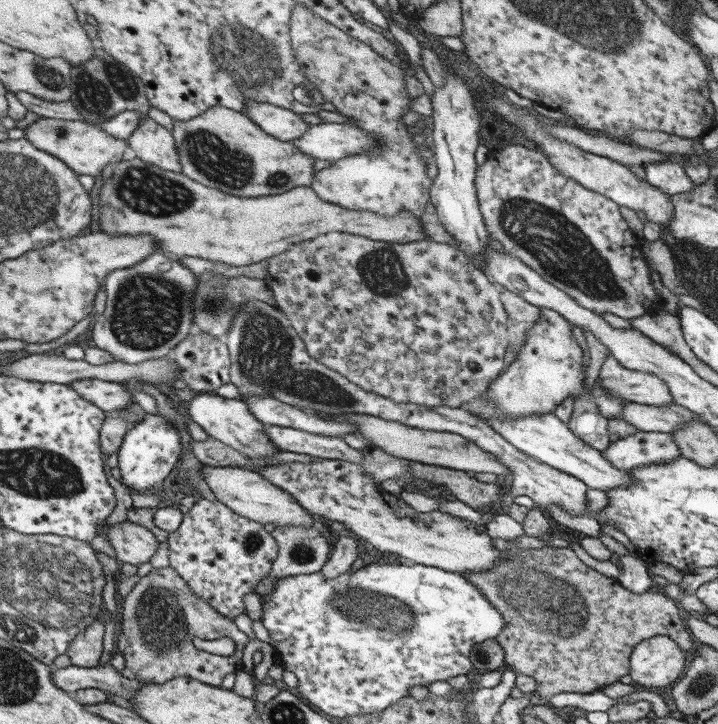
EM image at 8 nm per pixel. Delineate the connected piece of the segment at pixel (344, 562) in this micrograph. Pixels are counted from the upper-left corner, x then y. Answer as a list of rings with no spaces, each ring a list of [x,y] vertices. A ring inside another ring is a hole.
[[[351,534],[348,536],[334,537],[329,558],[320,568],[320,576],[325,581],[329,581],[339,574],[343,574],[343,572],[349,569],[349,566],[359,553],[360,547],[351,538]]]

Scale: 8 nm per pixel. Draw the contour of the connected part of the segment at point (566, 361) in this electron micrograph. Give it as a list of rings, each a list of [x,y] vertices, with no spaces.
[[[538,308],[537,321],[525,332],[523,347],[516,352],[515,360],[493,378],[483,392],[499,410],[497,418],[492,419],[507,420],[527,414],[553,413],[555,406],[565,398],[575,401],[583,394],[586,378],[583,350],[570,331],[570,323],[563,316],[547,308]]]

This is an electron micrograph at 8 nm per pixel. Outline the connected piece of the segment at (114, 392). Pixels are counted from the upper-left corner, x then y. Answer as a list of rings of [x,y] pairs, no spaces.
[[[84,379],[73,382],[67,387],[71,387],[73,391],[79,393],[79,396],[108,415],[113,415],[134,402],[127,389],[122,385],[98,379]]]

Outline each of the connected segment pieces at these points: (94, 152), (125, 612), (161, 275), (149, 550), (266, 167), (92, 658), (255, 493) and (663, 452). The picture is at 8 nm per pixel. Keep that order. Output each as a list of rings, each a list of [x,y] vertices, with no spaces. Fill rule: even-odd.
[[[40,117],[33,124],[25,126],[23,133],[25,133],[24,138],[35,145],[35,148],[51,153],[51,156],[65,163],[76,175],[88,174],[96,179],[107,164],[113,166],[119,160],[123,160],[123,152],[128,145],[126,140],[111,136],[101,127],[77,119]]]
[[[169,566],[151,569],[122,600],[115,650],[125,660],[119,672],[121,676],[151,684],[163,684],[177,676],[185,676],[219,687],[224,676],[241,670],[241,650],[248,636],[231,619],[217,614],[205,600],[187,589]],[[225,637],[235,642],[231,655],[214,655],[195,648],[193,643],[194,639],[210,641]]]
[[[151,254],[147,260],[141,260],[129,268],[121,268],[106,274],[101,288],[105,291],[105,310],[100,319],[94,319],[91,325],[93,347],[111,354],[113,361],[126,364],[138,364],[150,358],[165,357],[169,350],[179,345],[192,332],[192,317],[189,308],[189,296],[193,286],[193,274],[180,262],[167,260],[161,254]]]
[[[103,520],[103,524],[97,526],[97,534],[104,534],[120,564],[127,563],[135,567],[149,562],[160,543],[145,527],[127,520],[113,525]]]
[[[211,107],[189,120],[172,119],[170,133],[175,153],[181,165],[181,174],[203,186],[238,197],[278,195],[297,186],[310,186],[313,180],[315,159],[303,153],[291,141],[277,140],[263,132],[247,115],[225,107]]]
[[[96,617],[89,626],[79,631],[69,643],[66,655],[70,664],[81,668],[91,668],[97,665],[102,650],[104,622]]]
[[[202,463],[199,471],[216,500],[247,520],[253,520],[253,522],[263,525],[275,524],[275,527],[311,528],[313,526],[312,514],[307,513],[289,493],[263,479],[259,473],[239,467],[217,467]]]
[[[642,432],[619,438],[616,442],[609,443],[609,447],[601,453],[613,467],[629,471],[635,466],[649,466],[649,464],[663,464],[671,462],[680,456],[680,449],[673,441],[672,434],[659,432]]]

